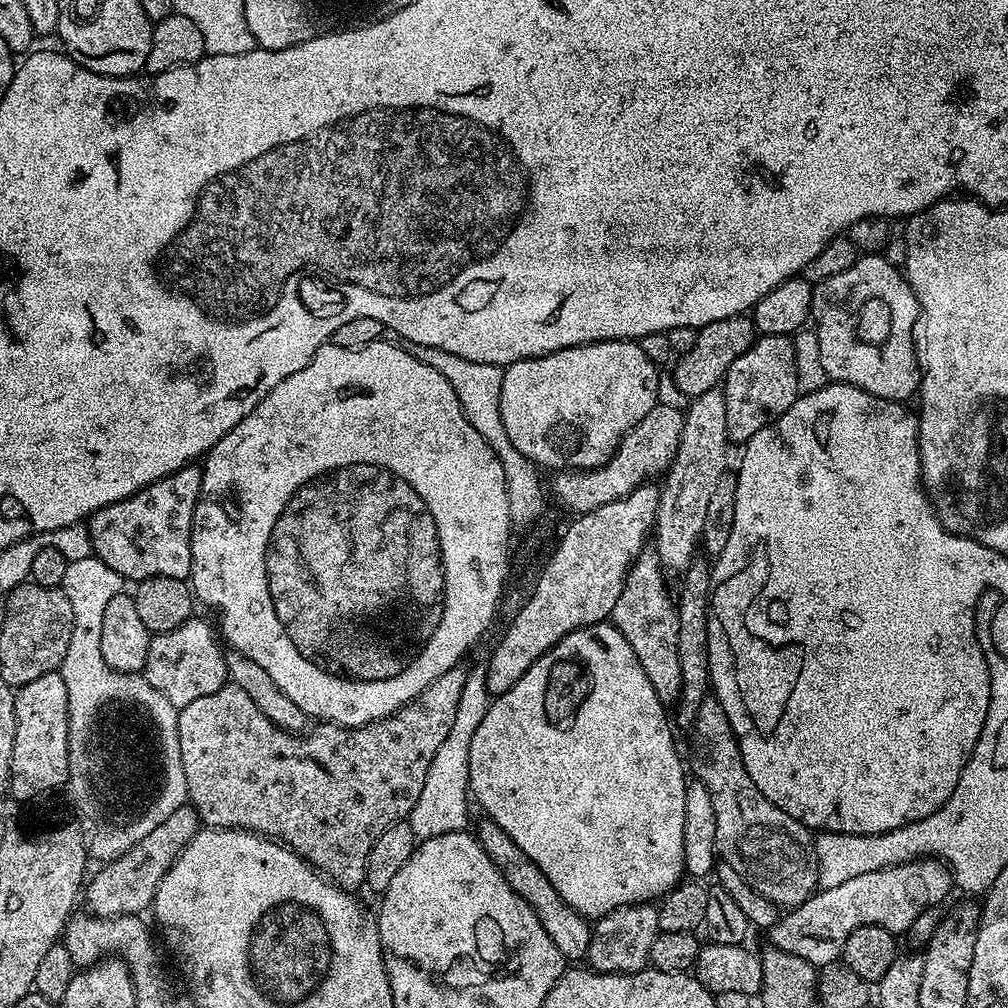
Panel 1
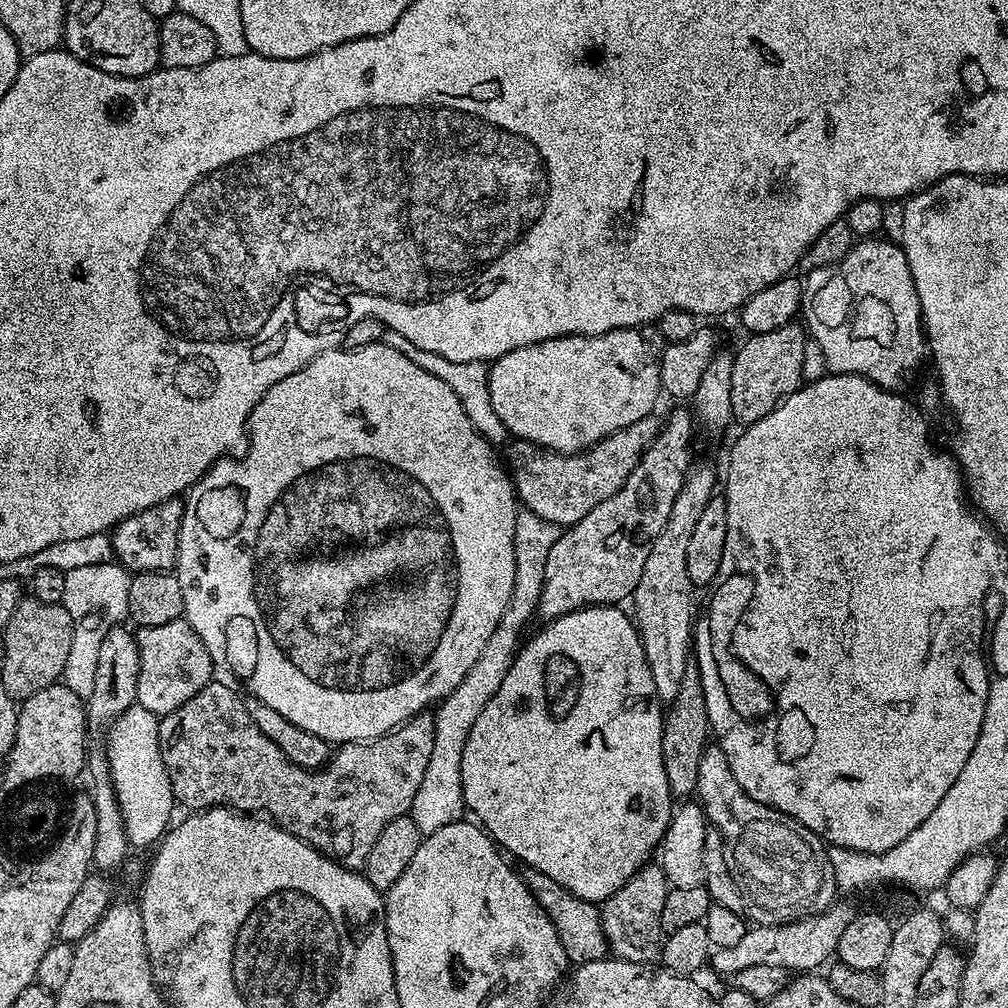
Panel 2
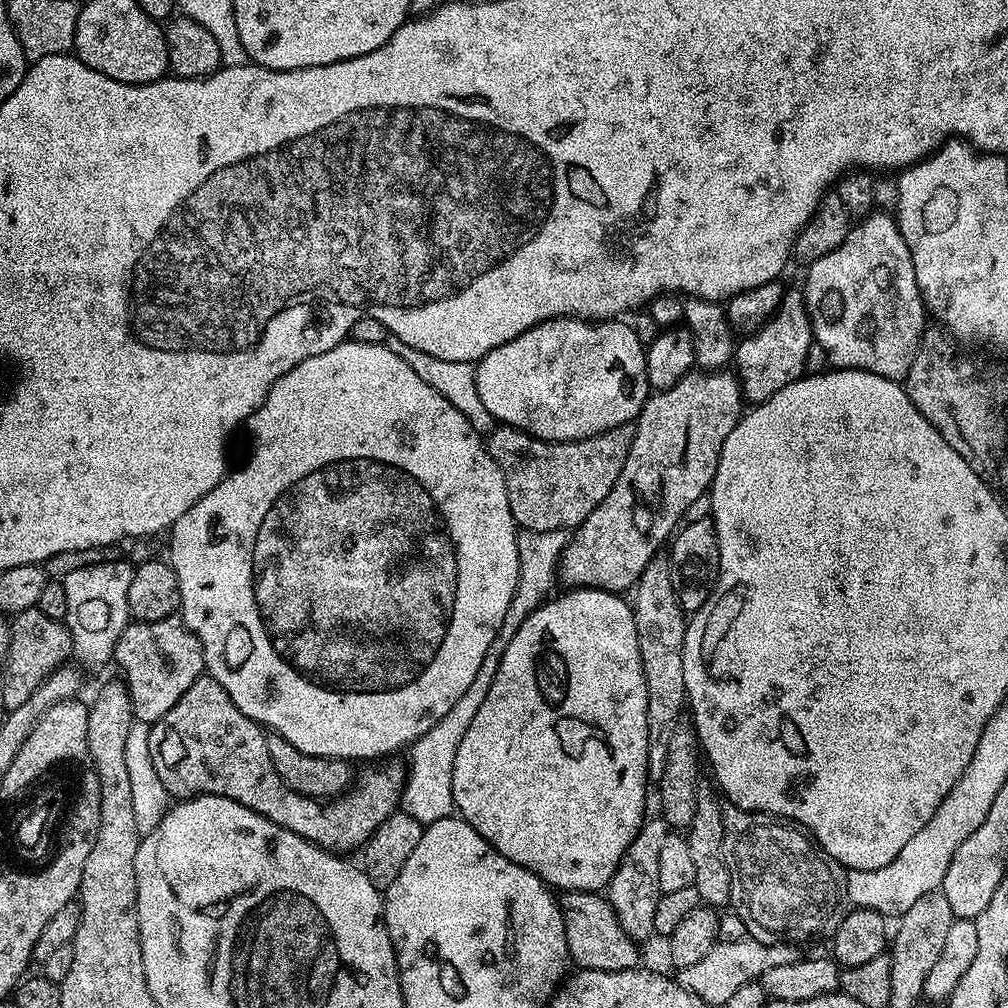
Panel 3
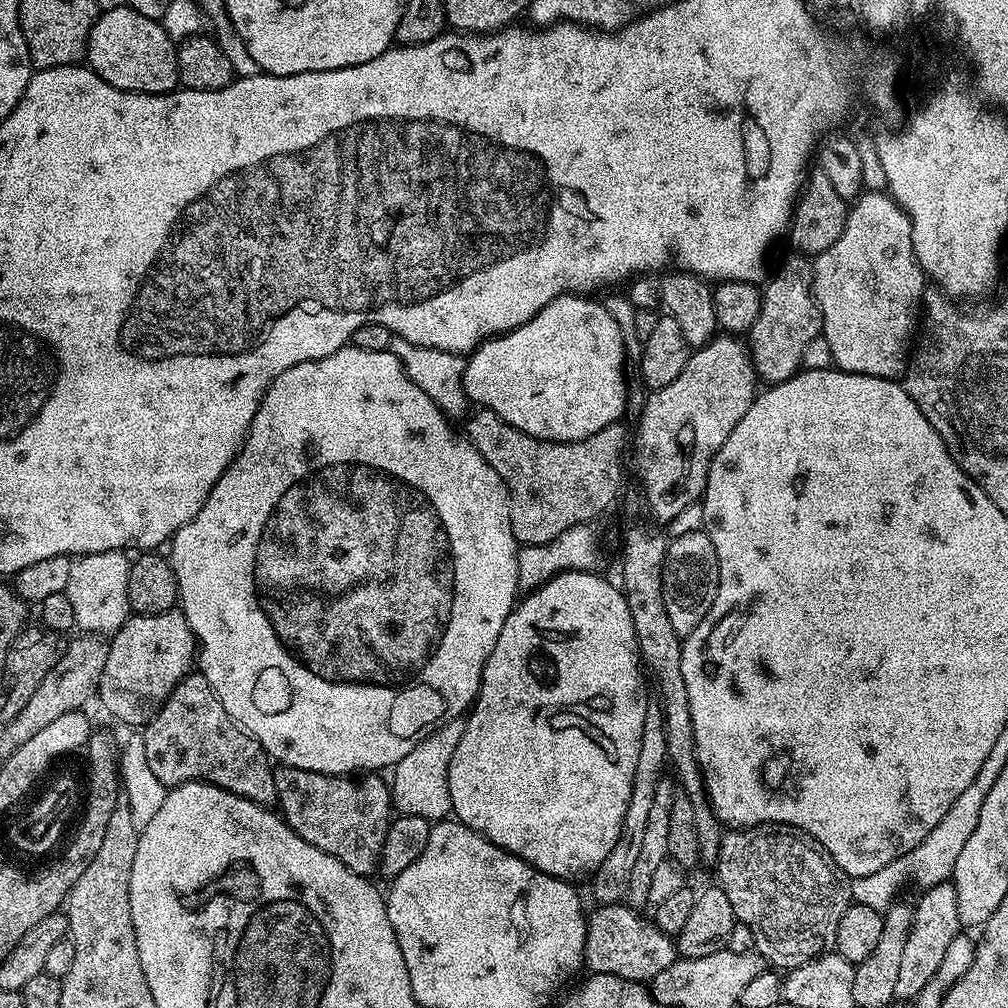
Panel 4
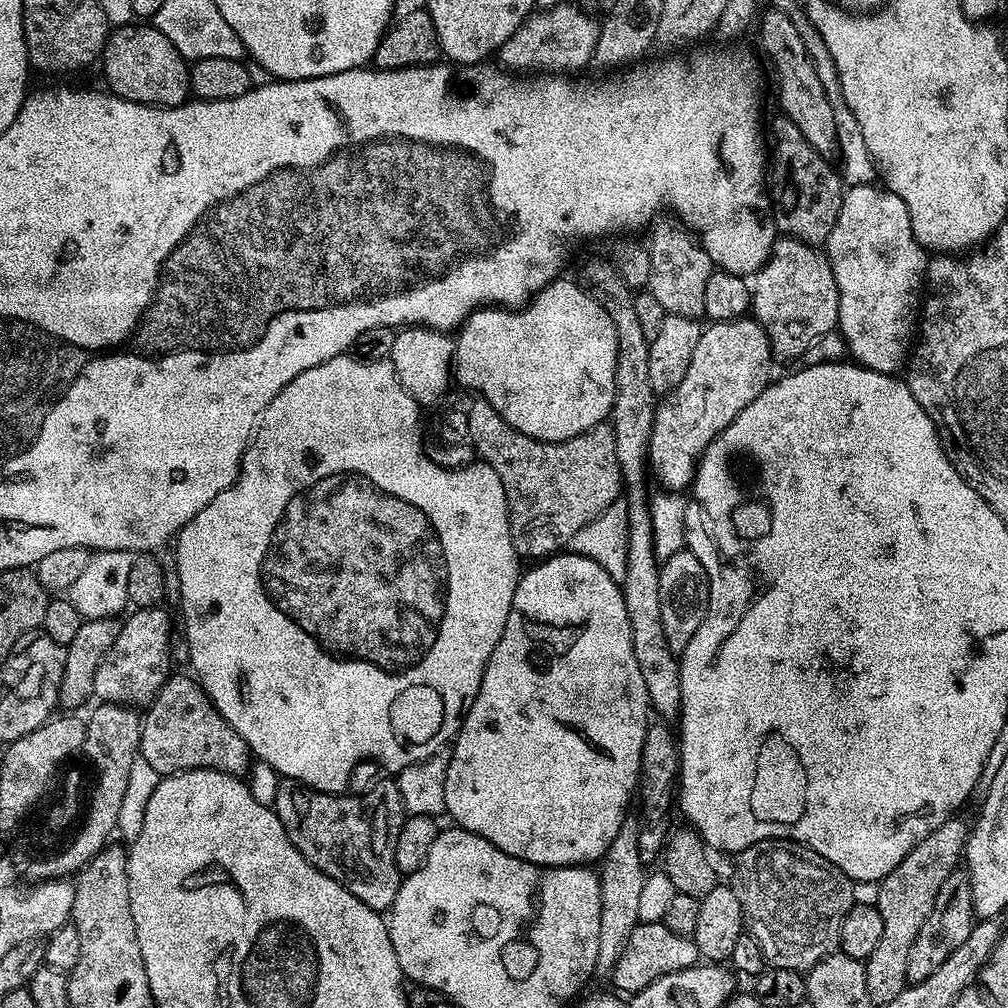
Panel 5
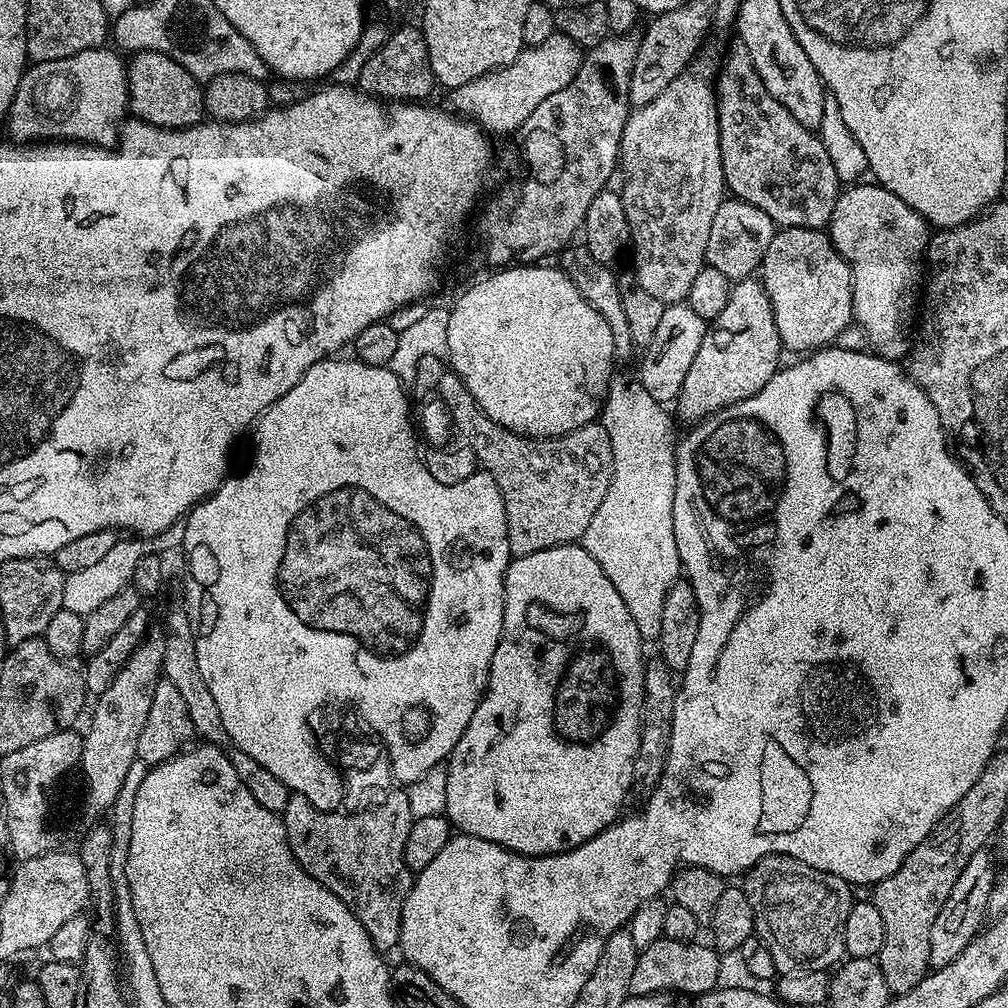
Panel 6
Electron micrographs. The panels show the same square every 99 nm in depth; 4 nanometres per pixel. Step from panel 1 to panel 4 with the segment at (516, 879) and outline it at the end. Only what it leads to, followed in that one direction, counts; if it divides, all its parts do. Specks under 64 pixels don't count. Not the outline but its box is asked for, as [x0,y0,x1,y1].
[584,903,678,982]

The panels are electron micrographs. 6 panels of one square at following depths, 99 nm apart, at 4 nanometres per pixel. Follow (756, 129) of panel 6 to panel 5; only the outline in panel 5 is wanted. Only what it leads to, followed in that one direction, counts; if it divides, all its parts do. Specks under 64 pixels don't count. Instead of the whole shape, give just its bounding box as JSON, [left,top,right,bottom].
[770,115,846,246]

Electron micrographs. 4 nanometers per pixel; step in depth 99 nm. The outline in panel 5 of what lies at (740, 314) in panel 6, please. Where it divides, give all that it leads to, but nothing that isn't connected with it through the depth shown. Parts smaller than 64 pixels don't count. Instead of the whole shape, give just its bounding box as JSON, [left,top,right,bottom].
[648,318,774,490]

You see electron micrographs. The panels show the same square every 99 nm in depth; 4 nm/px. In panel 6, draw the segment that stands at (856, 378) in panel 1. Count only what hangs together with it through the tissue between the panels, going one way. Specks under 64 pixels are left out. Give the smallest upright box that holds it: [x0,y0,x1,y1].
[827,182,930,362]

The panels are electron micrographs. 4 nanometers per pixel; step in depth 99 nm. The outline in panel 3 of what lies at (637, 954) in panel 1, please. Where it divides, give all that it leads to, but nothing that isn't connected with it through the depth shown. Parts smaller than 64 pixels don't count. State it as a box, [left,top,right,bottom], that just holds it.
[606,818,670,942]

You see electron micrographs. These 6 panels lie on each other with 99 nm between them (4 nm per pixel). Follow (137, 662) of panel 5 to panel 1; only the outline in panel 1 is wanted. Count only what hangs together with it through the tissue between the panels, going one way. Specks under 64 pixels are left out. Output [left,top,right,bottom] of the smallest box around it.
[142,618,228,710]

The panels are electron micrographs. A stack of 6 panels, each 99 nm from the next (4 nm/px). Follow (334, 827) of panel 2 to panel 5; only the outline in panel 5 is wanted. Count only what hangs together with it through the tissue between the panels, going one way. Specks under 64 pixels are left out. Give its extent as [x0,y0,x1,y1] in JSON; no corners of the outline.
[139,675,254,777]

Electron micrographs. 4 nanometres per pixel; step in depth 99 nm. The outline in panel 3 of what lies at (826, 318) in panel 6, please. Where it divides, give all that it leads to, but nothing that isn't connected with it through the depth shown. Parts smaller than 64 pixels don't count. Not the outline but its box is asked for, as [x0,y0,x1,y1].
[734,291,814,404]

